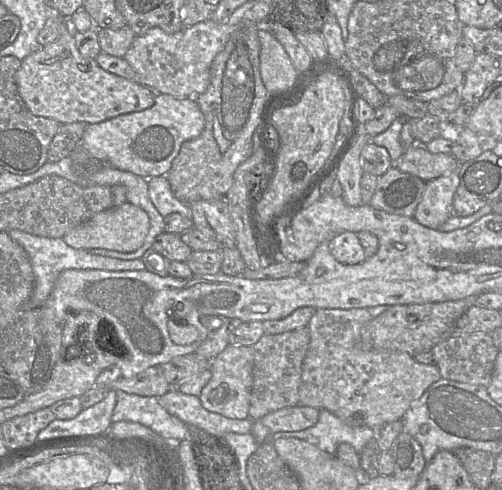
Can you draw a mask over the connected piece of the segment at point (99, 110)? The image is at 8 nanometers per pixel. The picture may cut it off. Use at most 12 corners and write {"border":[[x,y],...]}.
{"border":[[68,23],[22,60],[29,111],[99,123],[156,93],[79,52]]}

